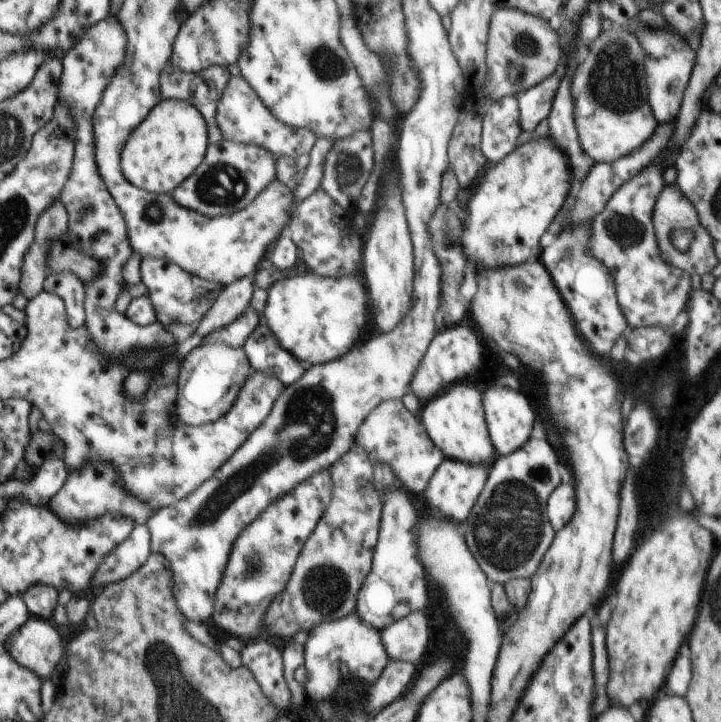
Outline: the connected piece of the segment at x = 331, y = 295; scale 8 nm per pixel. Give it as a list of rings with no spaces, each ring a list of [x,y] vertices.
[[[311,271],[269,286],[263,312],[278,344],[307,368],[344,356],[366,326],[366,290],[358,278],[362,276],[332,278]]]

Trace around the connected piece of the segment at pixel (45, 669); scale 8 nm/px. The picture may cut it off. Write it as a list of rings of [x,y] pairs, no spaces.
[[[28,618],[28,622],[8,638],[8,654],[22,668],[51,681],[64,656],[64,644],[53,620]]]

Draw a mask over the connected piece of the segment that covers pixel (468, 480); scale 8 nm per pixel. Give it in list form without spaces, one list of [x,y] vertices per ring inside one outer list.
[[[445,458],[444,462],[436,468],[436,472],[428,481],[428,486],[423,492],[425,502],[438,515],[450,518],[456,524],[465,522],[470,516],[472,506],[480,498],[480,492],[484,490],[489,469],[490,467],[487,466],[476,466],[476,464],[466,464],[466,462]]]

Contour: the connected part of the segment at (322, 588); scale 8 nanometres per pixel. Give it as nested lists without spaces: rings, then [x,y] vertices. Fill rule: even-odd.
[[[352,444],[352,448],[340,460],[330,466],[330,478],[332,478],[332,498],[324,511],[316,528],[304,543],[285,586],[284,592],[280,592],[272,600],[266,614],[264,614],[264,628],[266,635],[276,636],[283,641],[292,640],[298,632],[310,632],[314,626],[322,622],[336,622],[342,616],[348,616],[355,611],[358,592],[366,576],[372,568],[374,548],[378,542],[380,521],[382,514],[382,495],[376,492],[373,483],[373,466],[368,460],[368,455],[360,444]]]

